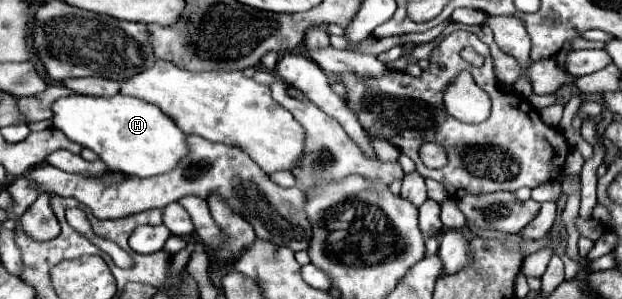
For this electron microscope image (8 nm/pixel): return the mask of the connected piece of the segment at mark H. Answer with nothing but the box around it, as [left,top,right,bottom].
[53,93,185,177]

